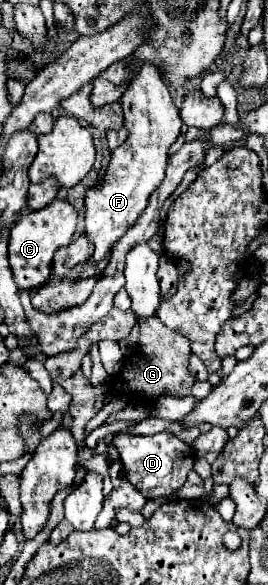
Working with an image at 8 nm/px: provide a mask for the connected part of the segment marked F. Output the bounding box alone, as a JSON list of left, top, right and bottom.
[81,56,181,276]

